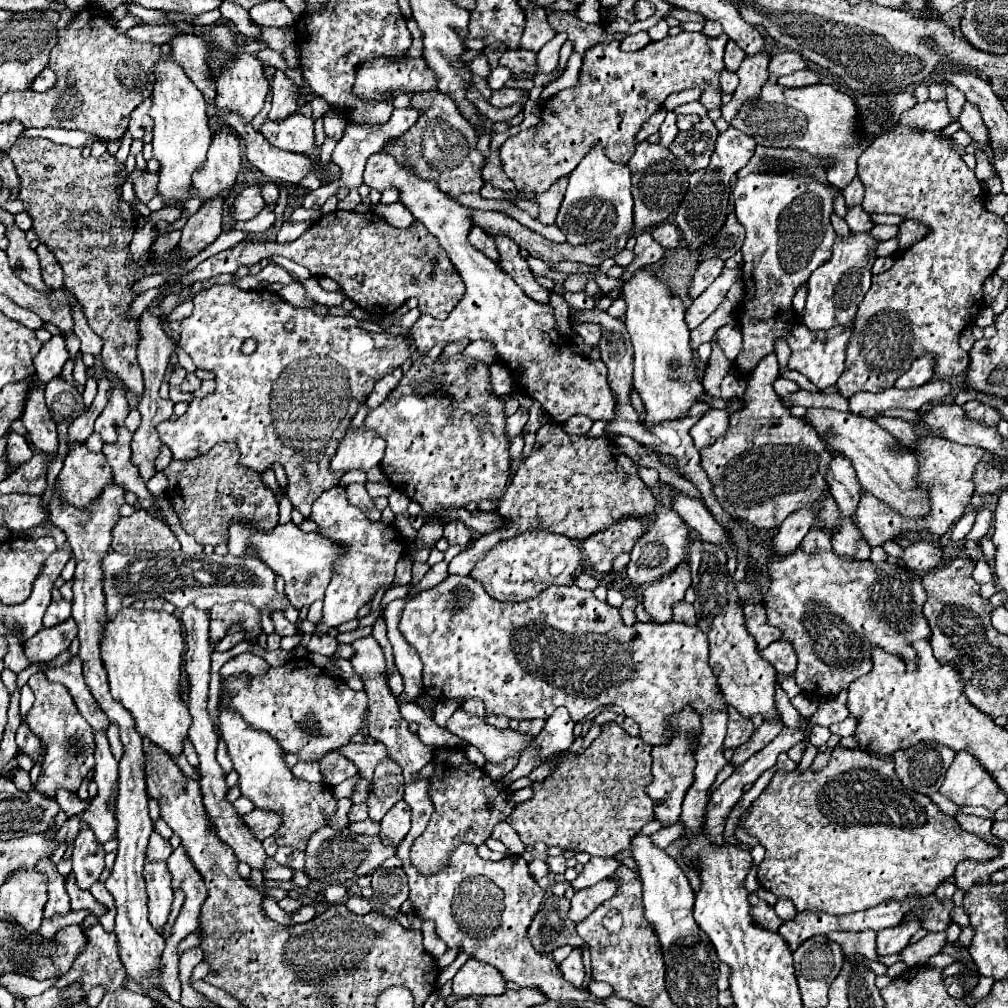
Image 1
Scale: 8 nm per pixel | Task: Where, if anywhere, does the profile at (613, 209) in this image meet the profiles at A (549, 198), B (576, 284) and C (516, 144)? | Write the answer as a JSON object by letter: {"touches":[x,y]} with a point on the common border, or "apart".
{"A":{"touches":[562,200]},"B":"apart","C":{"touches":[604,151]}}

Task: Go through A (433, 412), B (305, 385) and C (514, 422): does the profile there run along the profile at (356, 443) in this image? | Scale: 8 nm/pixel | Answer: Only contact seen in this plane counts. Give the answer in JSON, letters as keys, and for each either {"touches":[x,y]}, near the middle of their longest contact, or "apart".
{"A":{"touches":[382,439]},"B":{"touches":[335,452]},"C":"apart"}

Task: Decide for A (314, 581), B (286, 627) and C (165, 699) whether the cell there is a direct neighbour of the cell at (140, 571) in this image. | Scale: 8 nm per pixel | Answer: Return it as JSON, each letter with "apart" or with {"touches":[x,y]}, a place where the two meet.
{"A":{"touches":[267,565]},"B":{"touches":[276,611]},"C":{"touches":[120,609]}}

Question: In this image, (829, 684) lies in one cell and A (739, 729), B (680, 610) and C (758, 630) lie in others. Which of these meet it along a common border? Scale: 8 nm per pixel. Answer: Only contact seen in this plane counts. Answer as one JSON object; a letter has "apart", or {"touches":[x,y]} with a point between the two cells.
{"A":"apart","B":"apart","C":{"touches":[769,623]}}

